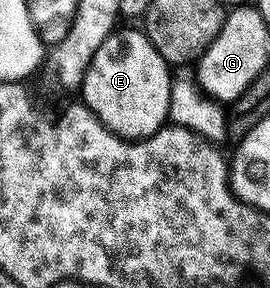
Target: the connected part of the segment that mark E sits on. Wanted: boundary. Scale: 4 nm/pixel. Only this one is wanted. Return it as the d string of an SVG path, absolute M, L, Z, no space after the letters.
M138 27L112 32L89 62L81 85L82 103L111 132L124 140L143 140L168 123L172 69Z

